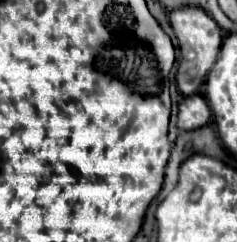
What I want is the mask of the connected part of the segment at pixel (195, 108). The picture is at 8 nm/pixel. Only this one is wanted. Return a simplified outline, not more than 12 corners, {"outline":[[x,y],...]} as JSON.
{"outline":[[200,94],[178,106],[178,128],[208,124],[210,108]]}

